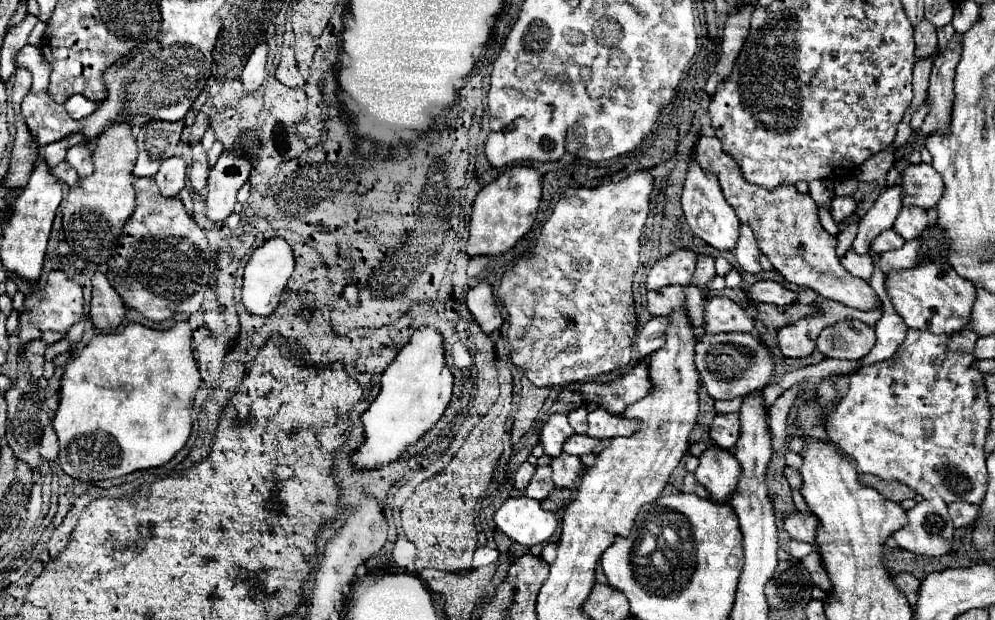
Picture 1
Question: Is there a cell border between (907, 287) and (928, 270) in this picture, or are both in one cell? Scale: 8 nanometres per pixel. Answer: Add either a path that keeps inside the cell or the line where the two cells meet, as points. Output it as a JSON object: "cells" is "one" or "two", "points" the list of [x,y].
{"cells":"one","points":[[915,291]]}

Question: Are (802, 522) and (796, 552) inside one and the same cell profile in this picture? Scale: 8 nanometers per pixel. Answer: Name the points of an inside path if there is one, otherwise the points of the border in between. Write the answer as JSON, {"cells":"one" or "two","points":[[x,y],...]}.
{"cells":"two","points":[[792,540],[805,542],[815,547]]}

